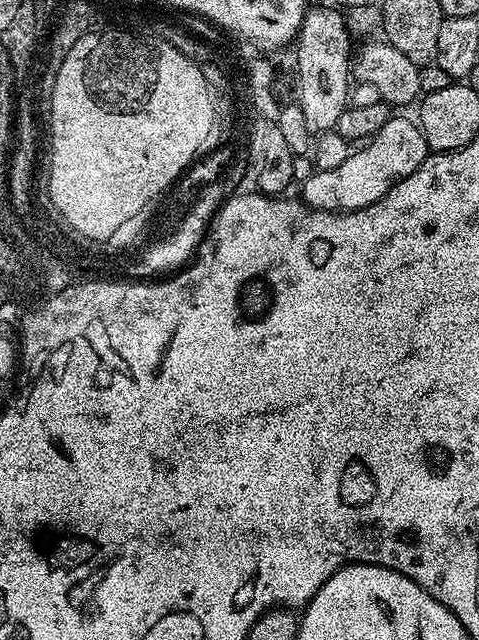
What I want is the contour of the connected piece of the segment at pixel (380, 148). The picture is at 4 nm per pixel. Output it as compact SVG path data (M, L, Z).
M399 114L392 115L391 119L377 130L377 134L366 141L362 146L356 147L337 170L316 171L308 180L302 181L301 199L310 208L325 210L326 212L352 212L373 206L397 182L409 178L421 162L429 155L429 149L423 131L419 129L414 119L406 120Z

